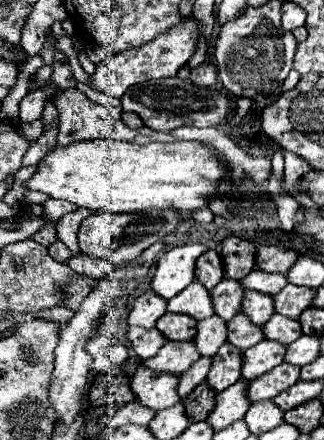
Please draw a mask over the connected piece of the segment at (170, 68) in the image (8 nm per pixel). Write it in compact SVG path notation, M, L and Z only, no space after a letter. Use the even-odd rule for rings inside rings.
M183 17L181 25L175 25L173 29L169 29L169 33L161 33L161 37L155 37L147 45L115 53L115 55L107 57L105 61L101 61L97 65L95 75L91 77L91 85L97 91L105 91L107 95L121 97L129 87L133 87L137 83L145 83L151 79L175 77L177 71L183 65L187 65L189 59L193 57L193 53L197 51L197 39L199 39L197 23L193 21L193 17Z

